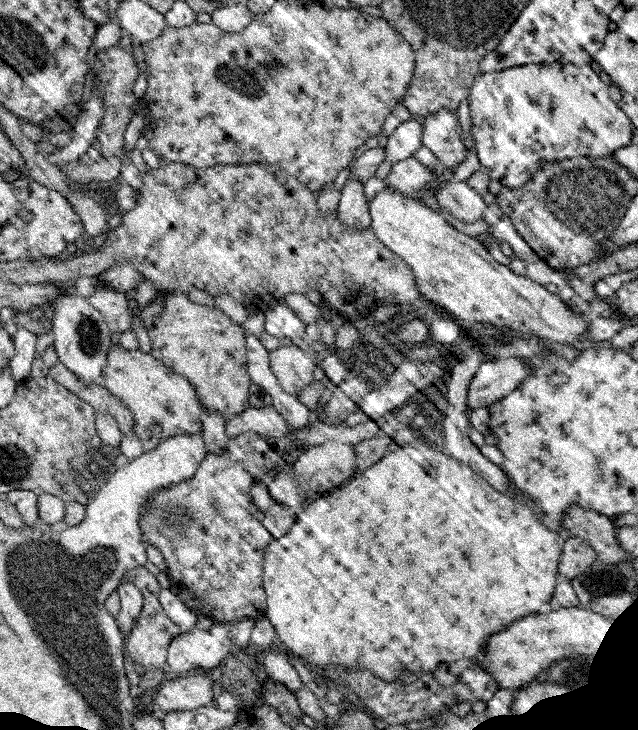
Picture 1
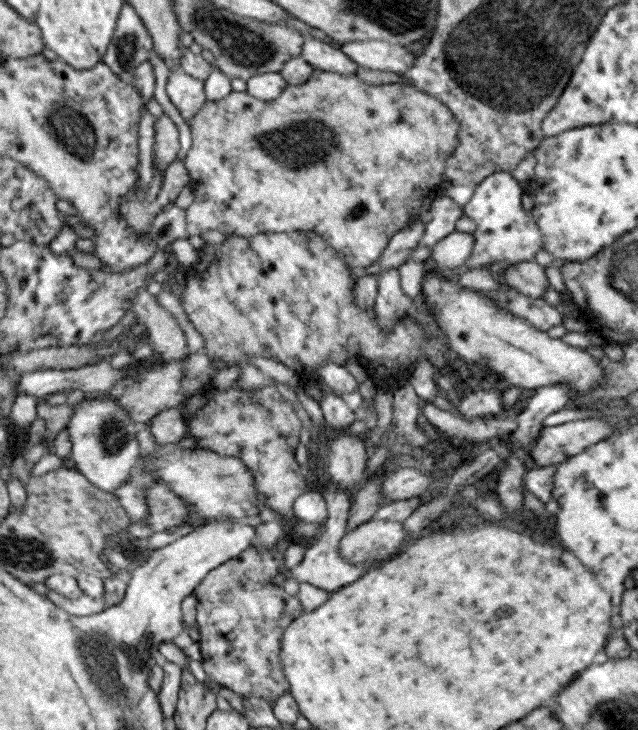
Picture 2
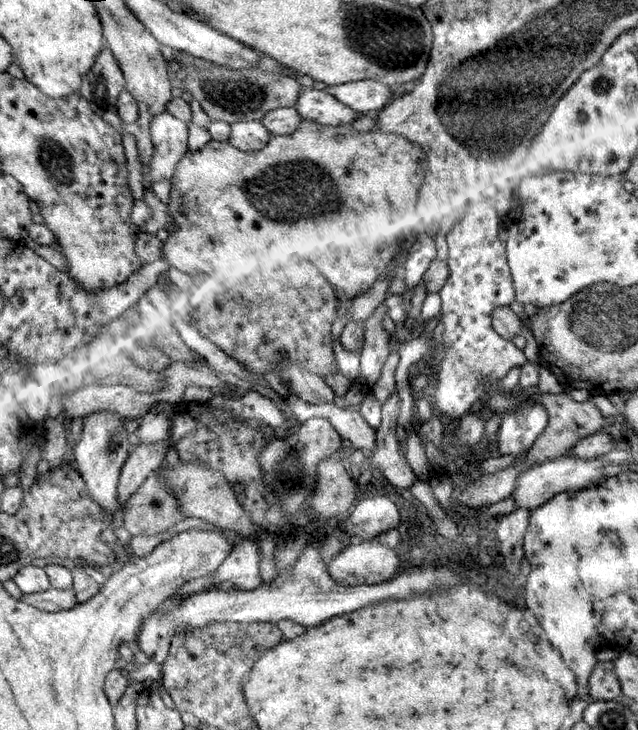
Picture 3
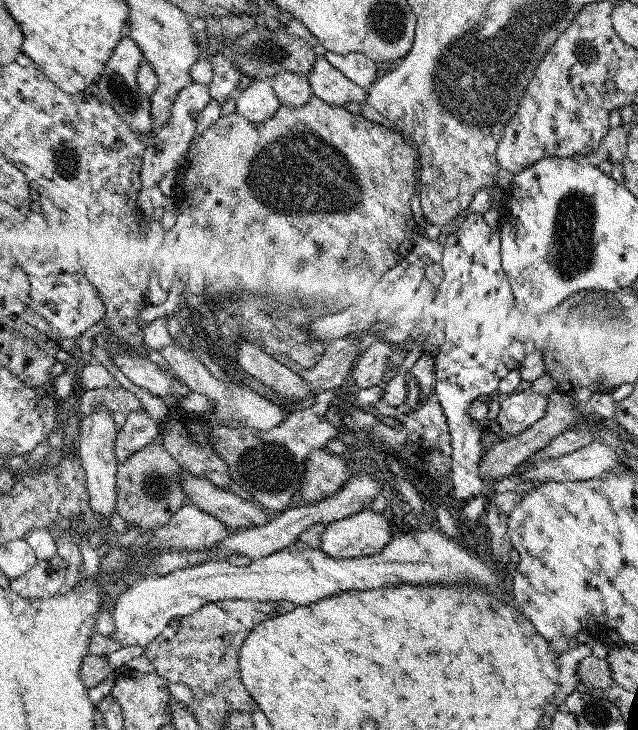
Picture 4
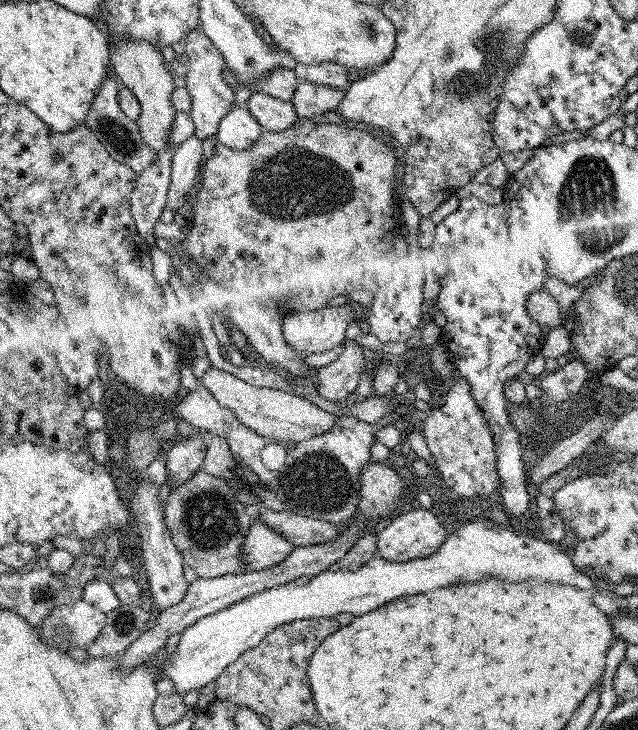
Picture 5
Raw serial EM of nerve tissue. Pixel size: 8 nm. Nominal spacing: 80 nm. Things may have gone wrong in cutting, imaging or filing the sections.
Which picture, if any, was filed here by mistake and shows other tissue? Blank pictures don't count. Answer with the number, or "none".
none

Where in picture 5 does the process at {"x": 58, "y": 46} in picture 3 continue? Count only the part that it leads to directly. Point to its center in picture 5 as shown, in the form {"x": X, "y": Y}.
{"x": 49, "y": 59}

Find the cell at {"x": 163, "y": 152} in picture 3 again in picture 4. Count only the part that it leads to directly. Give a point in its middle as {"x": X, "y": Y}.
{"x": 167, "y": 150}

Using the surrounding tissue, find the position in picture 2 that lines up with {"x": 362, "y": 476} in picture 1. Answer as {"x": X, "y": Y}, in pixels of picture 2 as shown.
{"x": 400, "y": 556}

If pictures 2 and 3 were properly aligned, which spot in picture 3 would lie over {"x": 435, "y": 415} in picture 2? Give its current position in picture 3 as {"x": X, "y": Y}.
{"x": 413, "y": 448}

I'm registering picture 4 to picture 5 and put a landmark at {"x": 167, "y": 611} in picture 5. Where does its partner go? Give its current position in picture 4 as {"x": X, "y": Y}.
{"x": 101, "y": 564}

